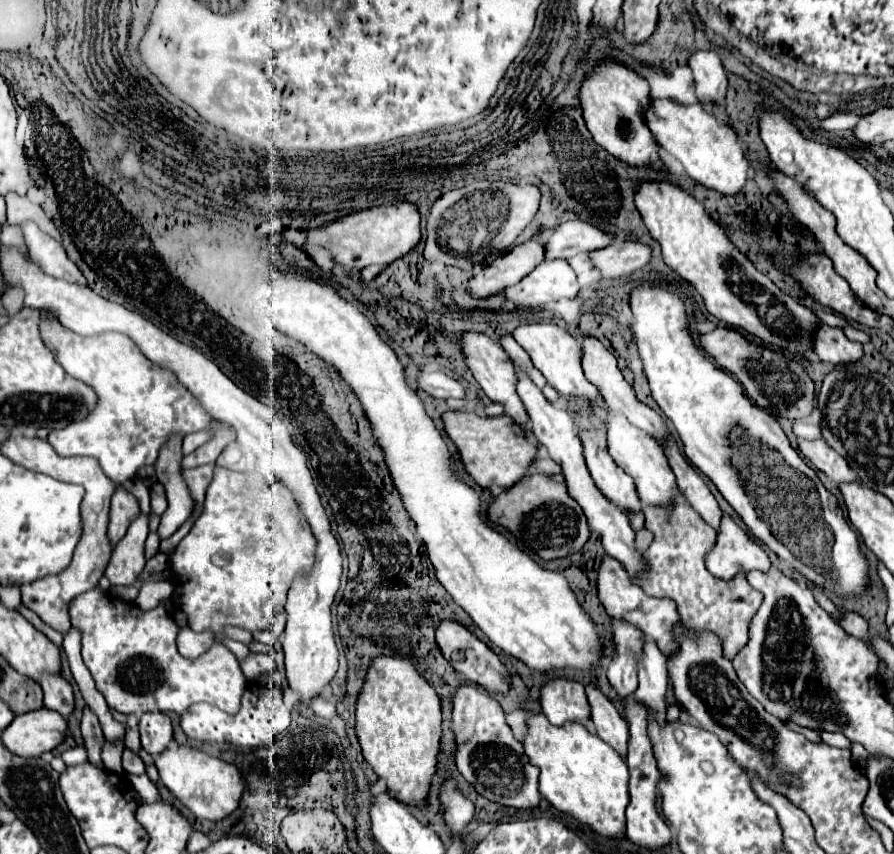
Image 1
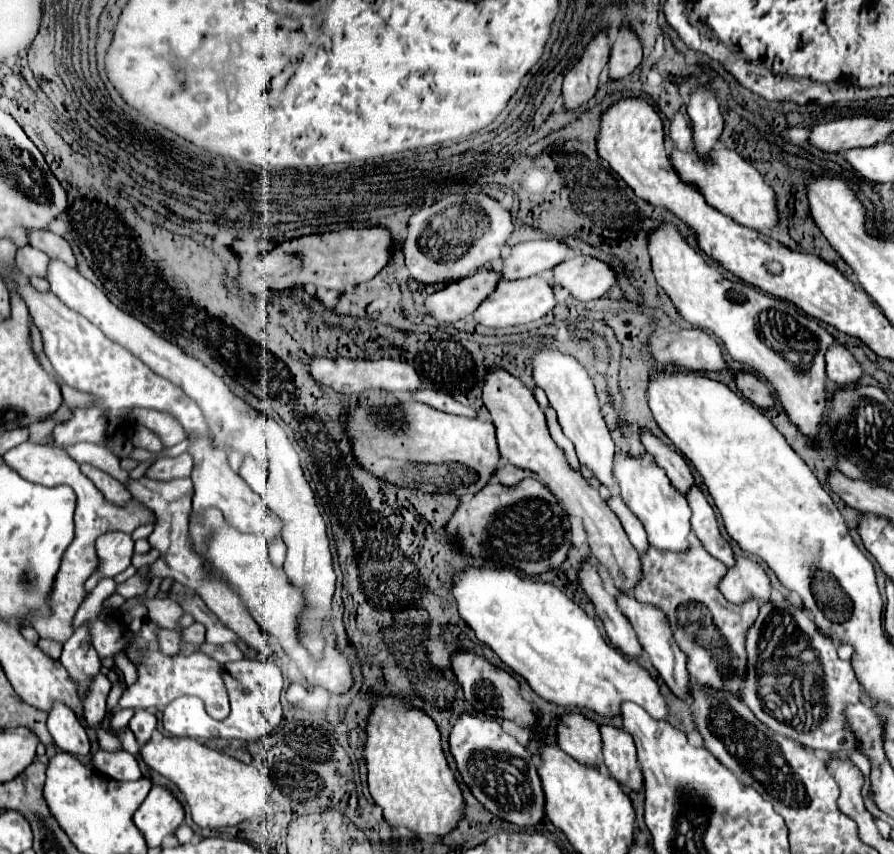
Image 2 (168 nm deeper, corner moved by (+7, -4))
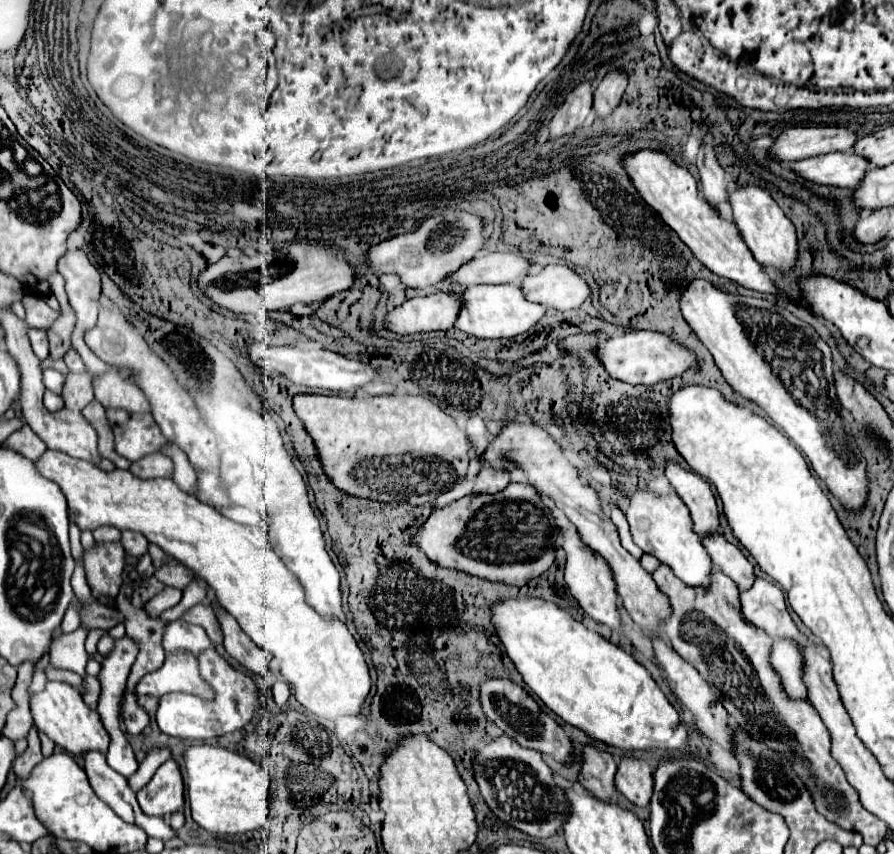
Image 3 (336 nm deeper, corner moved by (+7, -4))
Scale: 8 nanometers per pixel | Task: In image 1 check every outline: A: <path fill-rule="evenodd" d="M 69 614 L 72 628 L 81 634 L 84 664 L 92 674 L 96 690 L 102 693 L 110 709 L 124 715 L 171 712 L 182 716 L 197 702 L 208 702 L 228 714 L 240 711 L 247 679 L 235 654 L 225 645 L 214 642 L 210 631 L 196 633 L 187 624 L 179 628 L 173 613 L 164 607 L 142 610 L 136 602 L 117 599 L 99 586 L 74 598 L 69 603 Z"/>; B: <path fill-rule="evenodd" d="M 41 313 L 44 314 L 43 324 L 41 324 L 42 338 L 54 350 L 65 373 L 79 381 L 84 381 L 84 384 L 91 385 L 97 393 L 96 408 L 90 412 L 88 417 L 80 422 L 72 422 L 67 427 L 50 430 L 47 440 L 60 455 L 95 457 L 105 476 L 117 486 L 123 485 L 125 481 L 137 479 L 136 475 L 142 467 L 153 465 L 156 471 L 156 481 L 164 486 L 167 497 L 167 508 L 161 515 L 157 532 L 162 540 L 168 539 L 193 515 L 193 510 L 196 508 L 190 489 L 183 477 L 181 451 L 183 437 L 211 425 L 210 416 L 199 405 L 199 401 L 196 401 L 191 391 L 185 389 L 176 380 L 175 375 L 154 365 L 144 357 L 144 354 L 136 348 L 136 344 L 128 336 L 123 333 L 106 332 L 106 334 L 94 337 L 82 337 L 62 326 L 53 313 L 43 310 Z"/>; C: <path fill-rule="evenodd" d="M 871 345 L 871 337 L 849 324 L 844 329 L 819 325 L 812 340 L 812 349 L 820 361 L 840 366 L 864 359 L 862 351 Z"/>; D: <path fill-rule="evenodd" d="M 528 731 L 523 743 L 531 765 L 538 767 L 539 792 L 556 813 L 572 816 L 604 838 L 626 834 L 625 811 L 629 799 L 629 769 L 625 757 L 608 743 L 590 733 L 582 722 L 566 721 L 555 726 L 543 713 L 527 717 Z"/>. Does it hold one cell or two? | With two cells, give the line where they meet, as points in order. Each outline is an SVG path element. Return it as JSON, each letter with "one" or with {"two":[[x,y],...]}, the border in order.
{"A":{"two":[[179,628],[176,636],[176,649],[185,657],[196,658],[215,642]]},"B":{"two":[[182,438],[179,435],[174,435],[160,449],[154,466]]},"C":{"two":[[843,329],[843,332],[851,340],[859,342],[864,348]]},"D":"one"}

